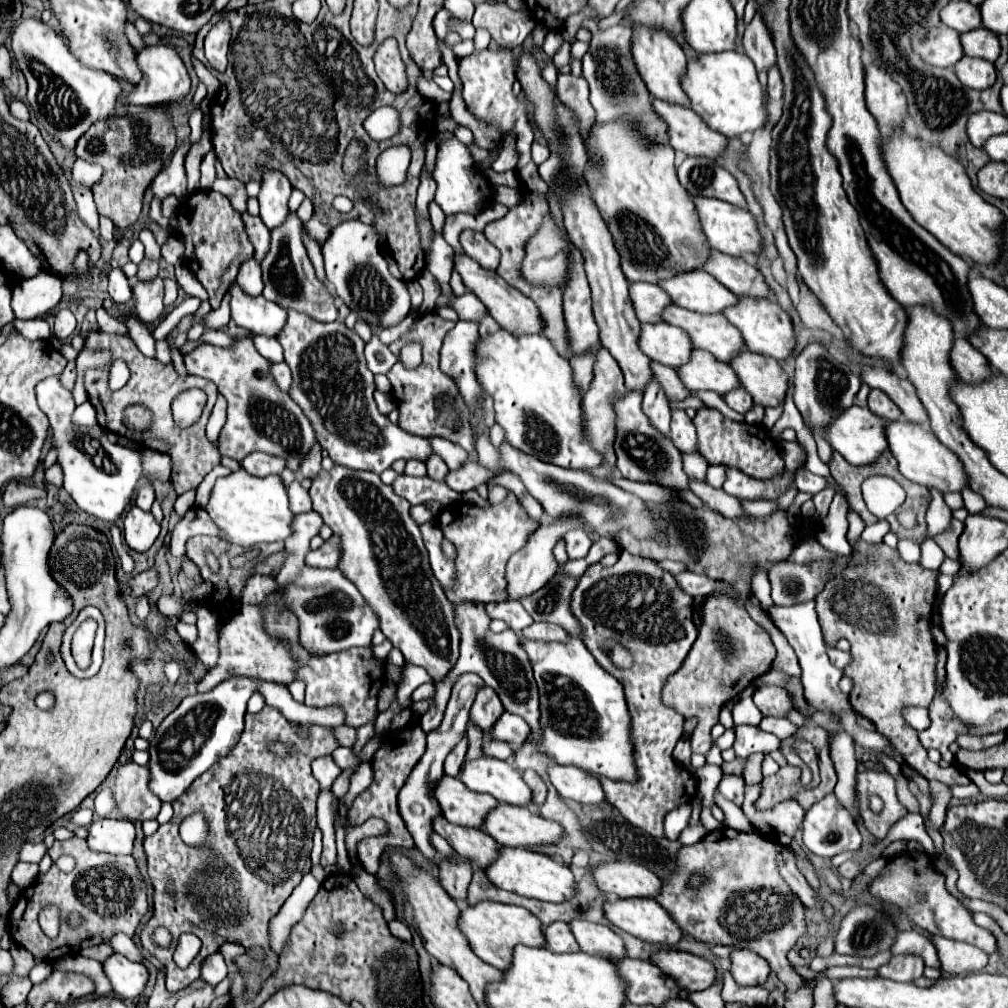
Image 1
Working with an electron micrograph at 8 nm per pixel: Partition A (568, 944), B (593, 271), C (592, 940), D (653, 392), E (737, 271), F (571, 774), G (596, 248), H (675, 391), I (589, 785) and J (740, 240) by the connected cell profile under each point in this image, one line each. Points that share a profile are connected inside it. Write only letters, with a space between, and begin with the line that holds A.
A
B G
C
D
E
F I
H
J

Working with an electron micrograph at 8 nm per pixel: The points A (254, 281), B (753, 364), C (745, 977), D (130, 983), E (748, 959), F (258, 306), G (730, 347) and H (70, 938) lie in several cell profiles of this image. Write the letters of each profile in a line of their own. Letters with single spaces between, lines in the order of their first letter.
A
B
C E
D
F
G
H

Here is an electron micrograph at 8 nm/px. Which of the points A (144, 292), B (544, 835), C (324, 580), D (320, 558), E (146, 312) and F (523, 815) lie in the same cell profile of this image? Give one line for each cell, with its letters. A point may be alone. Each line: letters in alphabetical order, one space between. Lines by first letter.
A E
B F
C
D

